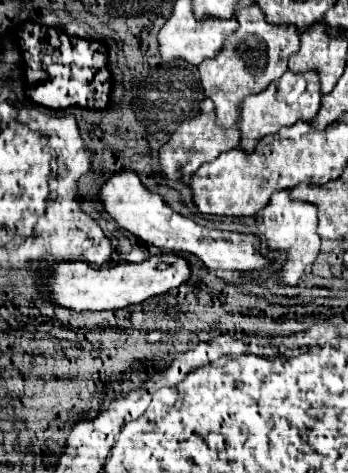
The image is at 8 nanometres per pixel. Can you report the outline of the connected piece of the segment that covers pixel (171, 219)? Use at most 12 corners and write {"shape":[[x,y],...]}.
{"shape":[[136,172],[100,190],[106,212],[146,244],[208,268],[264,268],[260,238],[174,212]]}

